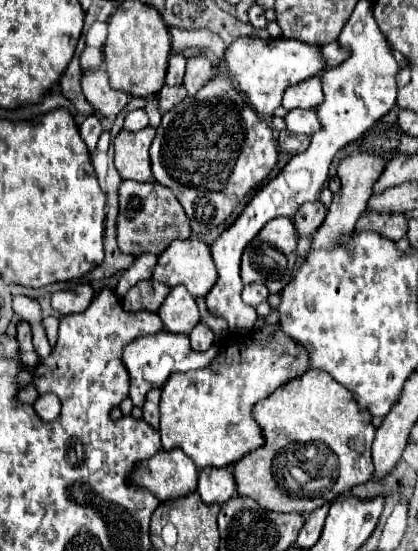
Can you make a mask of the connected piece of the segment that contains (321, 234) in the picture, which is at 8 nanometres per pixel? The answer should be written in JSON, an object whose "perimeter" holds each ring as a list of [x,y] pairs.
{"perimeter":[[[356,148],[350,156],[344,156],[340,160],[338,176],[342,180],[342,190],[338,194],[334,194],[326,220],[322,222],[322,226],[318,228],[318,232],[312,238],[312,248],[330,248],[330,244],[334,244],[334,240],[338,240],[338,236],[350,236],[360,214],[366,210],[366,202],[372,196],[372,186],[378,180],[378,176],[382,174],[382,170],[384,170],[382,160],[362,154],[360,148]]]}

